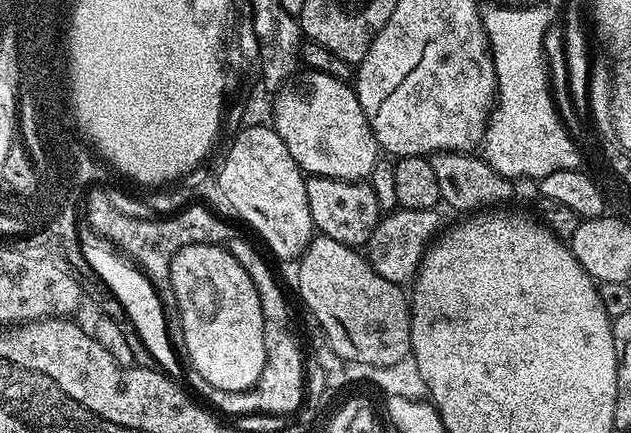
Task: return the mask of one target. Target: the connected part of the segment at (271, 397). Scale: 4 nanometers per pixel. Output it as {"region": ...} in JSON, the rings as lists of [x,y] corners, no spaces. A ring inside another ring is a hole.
{"region":[[[261,302],[261,312],[264,310],[267,310],[267,322],[271,322],[271,358],[265,356],[265,368],[259,377],[259,385],[243,392],[208,389],[207,398],[216,411],[224,410],[227,414],[251,414],[254,410],[260,410],[263,414],[291,416],[304,405],[305,355],[299,351],[298,340],[290,334],[289,302]]]}

